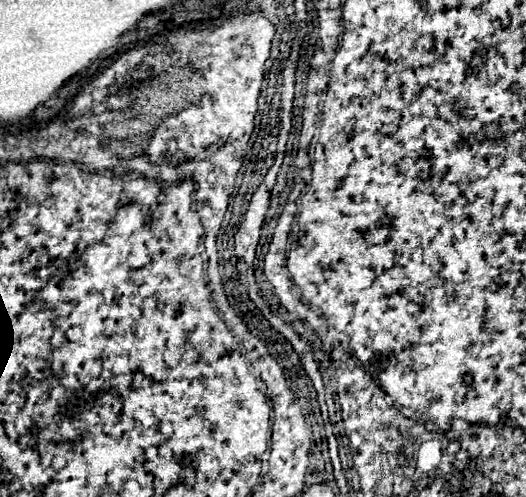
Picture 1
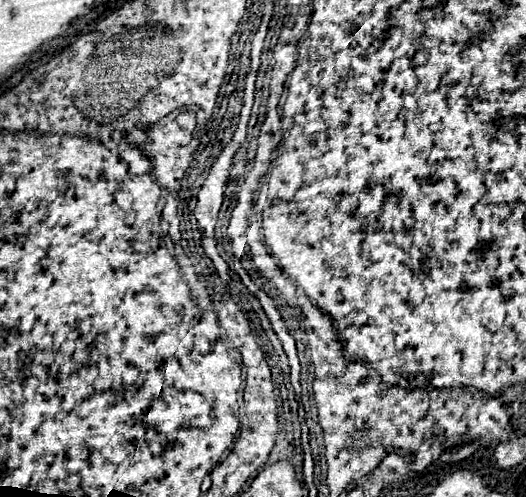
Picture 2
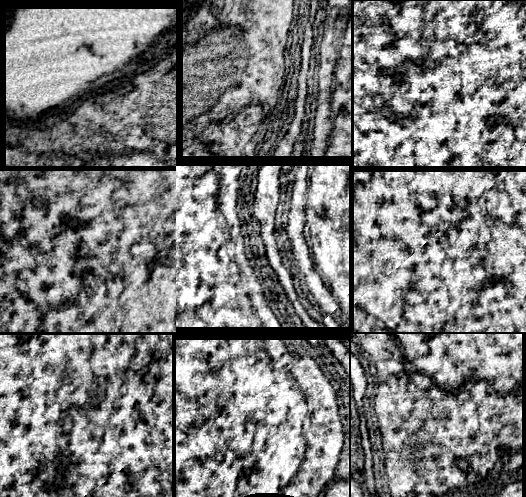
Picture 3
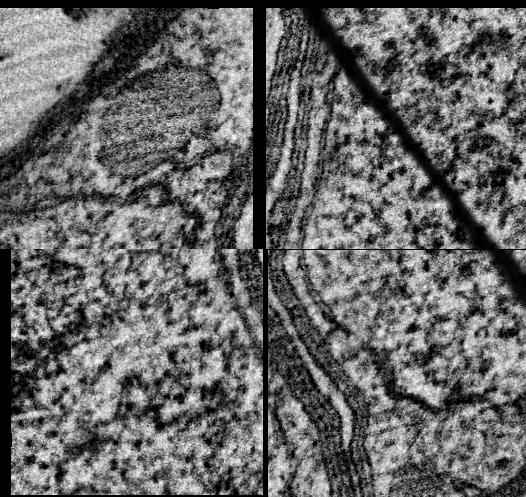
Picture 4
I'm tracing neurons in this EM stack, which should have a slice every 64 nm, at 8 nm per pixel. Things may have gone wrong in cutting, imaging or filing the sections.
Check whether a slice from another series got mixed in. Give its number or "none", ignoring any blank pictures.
none

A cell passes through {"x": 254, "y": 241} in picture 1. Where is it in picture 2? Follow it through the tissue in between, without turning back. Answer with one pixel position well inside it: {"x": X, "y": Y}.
{"x": 211, "y": 198}

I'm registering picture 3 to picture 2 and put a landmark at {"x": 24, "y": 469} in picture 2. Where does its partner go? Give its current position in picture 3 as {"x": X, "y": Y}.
{"x": 115, "y": 484}

